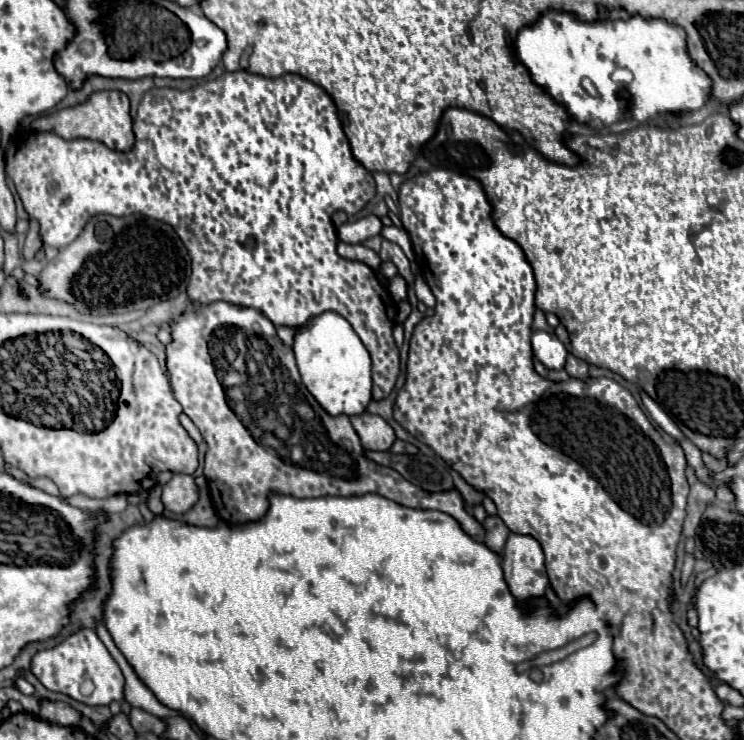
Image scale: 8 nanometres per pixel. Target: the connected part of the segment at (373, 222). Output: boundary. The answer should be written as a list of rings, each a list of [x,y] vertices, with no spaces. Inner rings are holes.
[[[369,214],[361,220],[355,220],[355,222],[345,222],[337,228],[337,234],[339,234],[339,240],[341,242],[347,242],[347,244],[359,244],[359,242],[365,242],[367,238],[379,234],[383,228],[383,222],[375,216],[375,214]]]

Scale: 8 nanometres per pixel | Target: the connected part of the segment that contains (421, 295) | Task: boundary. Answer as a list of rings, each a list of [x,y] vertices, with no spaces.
[[[417,277],[414,283],[414,291],[419,301],[421,301],[428,308],[434,308],[436,299],[431,292],[428,284],[422,277]]]

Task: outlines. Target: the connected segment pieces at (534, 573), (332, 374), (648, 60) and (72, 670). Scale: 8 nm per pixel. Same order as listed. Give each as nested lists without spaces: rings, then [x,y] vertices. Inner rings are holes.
[[[509,534],[503,548],[503,570],[509,590],[519,602],[545,594],[549,584],[541,544],[527,534]]]
[[[323,312],[297,328],[293,352],[307,390],[331,414],[363,414],[371,402],[371,358],[353,326],[337,312]]]
[[[545,12],[533,26],[519,30],[515,50],[533,80],[563,104],[573,120],[589,128],[605,128],[629,118],[637,122],[677,118],[679,112],[691,114],[707,106],[711,94],[711,78],[687,54],[685,30],[663,20],[631,16],[629,20],[581,22],[567,12]],[[615,68],[627,68],[633,74],[629,102],[617,96],[619,84],[611,80]],[[583,78],[593,82],[597,96],[583,90]]]
[[[79,630],[55,648],[41,650],[35,654],[31,662],[31,672],[41,680],[41,684],[53,692],[61,692],[71,696],[73,700],[79,700],[89,706],[105,706],[113,700],[123,700],[123,674],[117,666],[117,662],[107,652],[105,644],[99,640],[99,636],[93,630]],[[85,680],[93,682],[93,692],[89,696],[81,694],[81,684]]]

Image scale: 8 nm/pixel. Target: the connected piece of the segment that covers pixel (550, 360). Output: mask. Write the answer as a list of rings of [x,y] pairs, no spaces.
[[[535,330],[531,336],[531,346],[535,358],[543,362],[549,370],[561,370],[565,366],[567,348],[555,334],[545,330]]]

